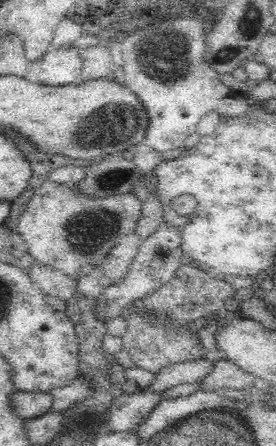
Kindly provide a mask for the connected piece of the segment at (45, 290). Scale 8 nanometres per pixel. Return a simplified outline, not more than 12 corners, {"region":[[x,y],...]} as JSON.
{"region":[[35,264],[26,273],[44,296],[74,297],[77,281]]}

